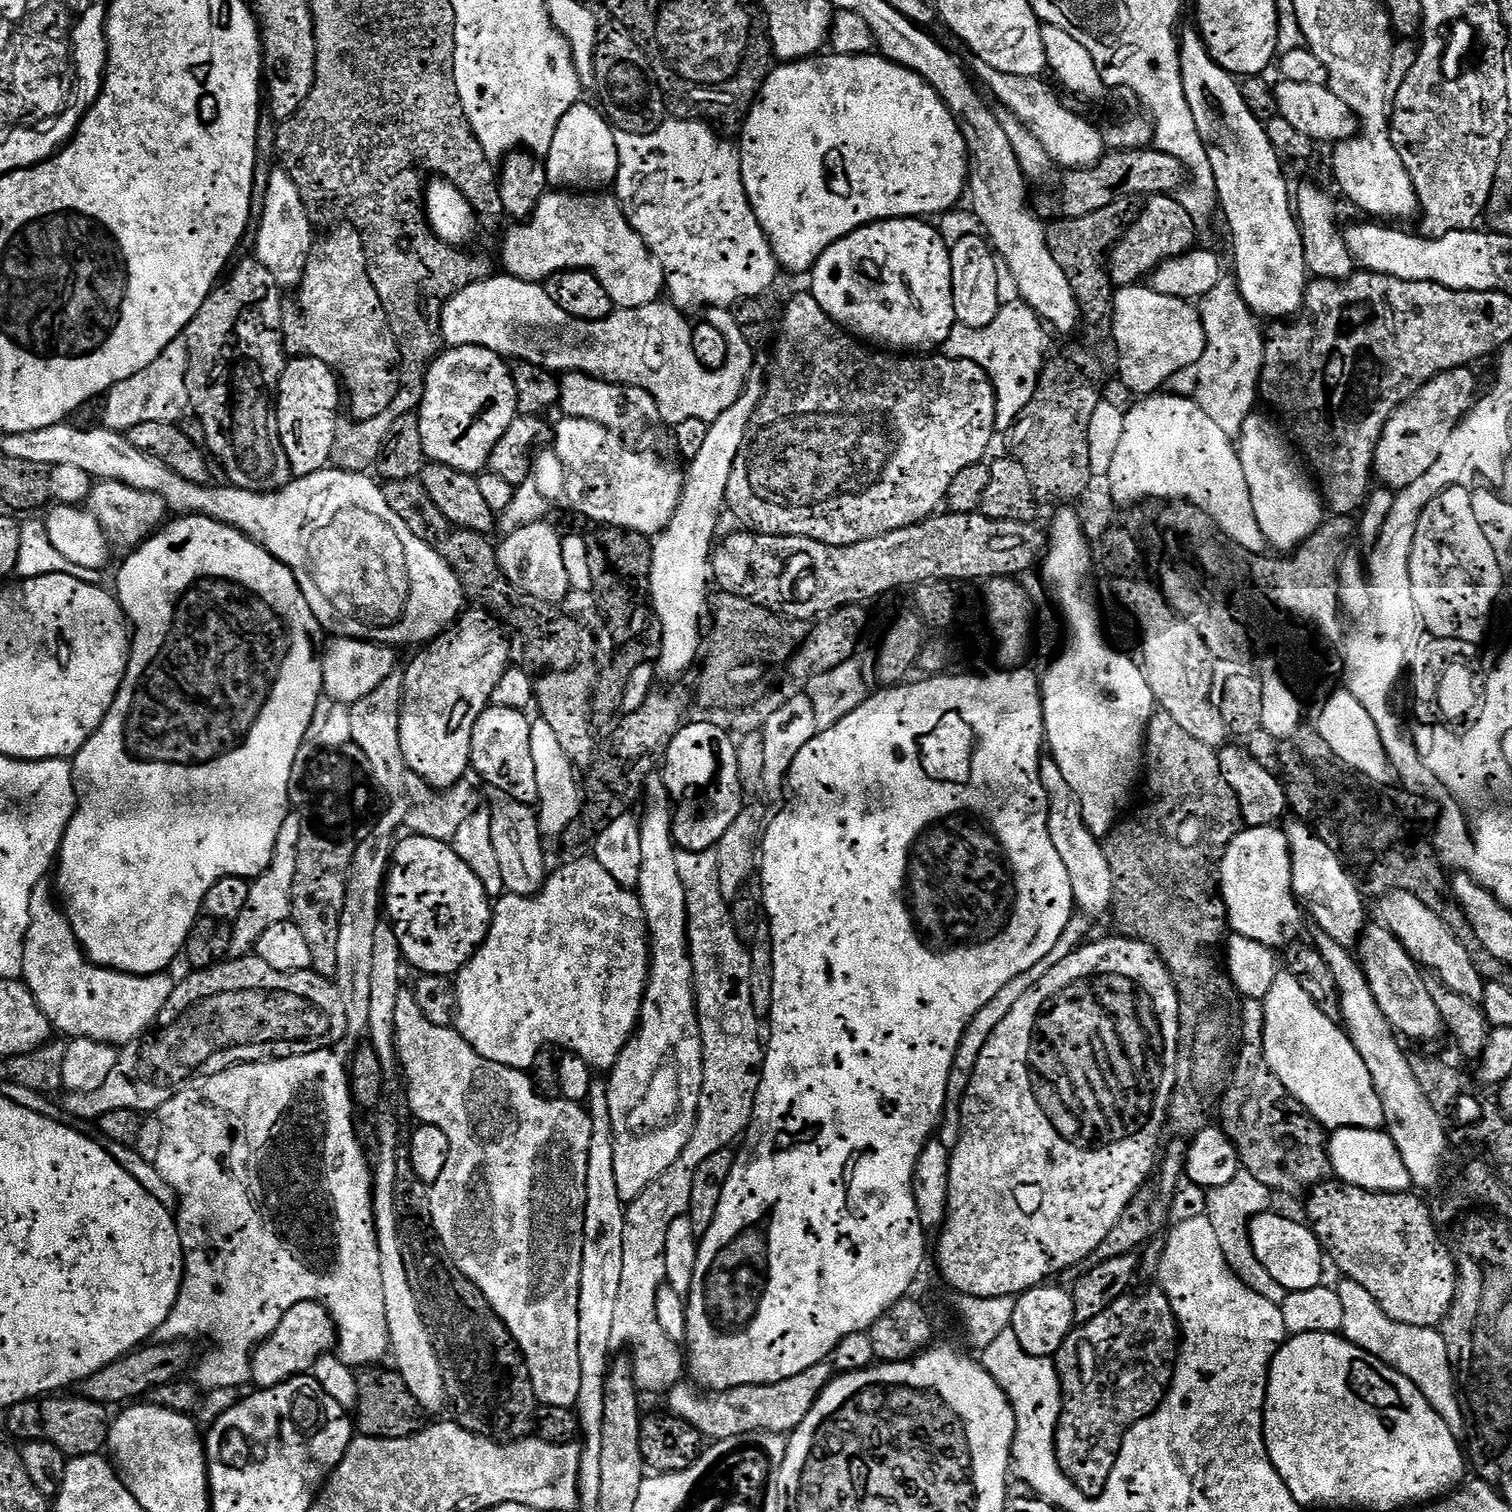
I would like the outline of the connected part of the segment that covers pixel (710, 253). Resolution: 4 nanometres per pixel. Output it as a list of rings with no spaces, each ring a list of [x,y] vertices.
[[[668,118],[665,119],[662,126],[658,126],[658,130],[654,130],[650,134],[630,134],[629,132],[617,131],[615,135],[620,165],[617,168],[617,176],[614,181],[614,195],[619,200],[620,209],[626,214],[630,226],[634,226],[634,230],[644,239],[646,246],[656,257],[656,261],[663,266],[667,299],[681,310],[688,310],[691,304],[704,304],[703,306],[713,308],[731,309],[737,302],[746,298],[765,295],[769,291],[767,288],[776,280],[778,265],[770,242],[766,238],[766,234],[748,201],[748,195],[744,189],[742,174],[740,173],[740,153],[737,145],[735,143],[727,144],[720,137],[723,135],[703,120]]]

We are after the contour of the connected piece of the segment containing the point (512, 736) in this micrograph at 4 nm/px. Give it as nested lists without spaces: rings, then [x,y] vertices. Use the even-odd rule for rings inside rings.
[[[485,708],[472,731],[470,768],[490,787],[497,788],[501,797],[532,806],[538,798],[538,777],[534,774],[534,754],[530,754],[532,720],[524,716],[527,715],[519,708]]]

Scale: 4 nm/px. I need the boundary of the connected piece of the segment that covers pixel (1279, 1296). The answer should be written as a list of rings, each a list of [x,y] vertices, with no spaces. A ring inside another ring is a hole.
[[[1240,1170],[1224,1186],[1218,1186],[1209,1192],[1200,1185],[1184,1182],[1170,1197],[1170,1204],[1172,1204],[1170,1220],[1172,1224],[1186,1222],[1186,1218],[1198,1218],[1205,1215],[1206,1212],[1210,1218],[1210,1226],[1214,1226],[1214,1234],[1218,1237],[1218,1243],[1222,1245],[1222,1254],[1226,1258],[1230,1270],[1234,1270],[1234,1274],[1238,1274],[1240,1281],[1246,1286],[1250,1286],[1250,1290],[1254,1290],[1254,1294],[1262,1294],[1262,1298],[1266,1298],[1266,1302],[1274,1302],[1279,1305],[1289,1292],[1282,1286],[1278,1286],[1278,1282],[1274,1282],[1274,1278],[1270,1278],[1270,1270],[1266,1270],[1266,1266],[1262,1266],[1262,1262],[1258,1262],[1258,1254],[1254,1254],[1254,1246],[1250,1242],[1248,1233],[1252,1219],[1273,1207],[1272,1197],[1274,1197],[1273,1190],[1267,1188],[1262,1182],[1258,1182],[1253,1174],[1245,1170]]]

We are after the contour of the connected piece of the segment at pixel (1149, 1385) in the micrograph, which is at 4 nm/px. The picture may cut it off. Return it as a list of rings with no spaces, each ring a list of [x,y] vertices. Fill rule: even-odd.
[[[1158,1286],[1135,1292],[1106,1306],[1098,1318],[1090,1318],[1090,1322],[1073,1327],[1054,1357],[1060,1394],[1064,1397],[1060,1420],[1056,1424],[1056,1457],[1070,1482],[1090,1497],[1102,1494],[1126,1434],[1164,1401],[1172,1384],[1172,1372],[1176,1369],[1178,1329],[1166,1294]]]

